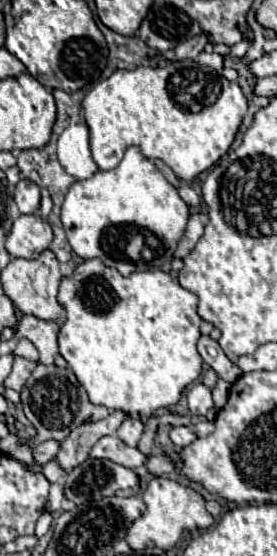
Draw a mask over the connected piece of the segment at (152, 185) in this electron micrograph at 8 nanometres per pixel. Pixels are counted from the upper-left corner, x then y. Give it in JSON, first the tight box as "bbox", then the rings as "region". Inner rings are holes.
{"bbox":[61,147,189,275],"region":[[[129,147],[123,161],[111,171],[97,171],[91,179],[75,181],[65,195],[61,221],[71,249],[81,259],[97,257],[107,267],[131,275],[145,269],[163,269],[173,261],[173,253],[187,229],[189,207],[177,189],[163,177],[139,147]],[[141,235],[139,259],[129,257],[129,243]]]}

